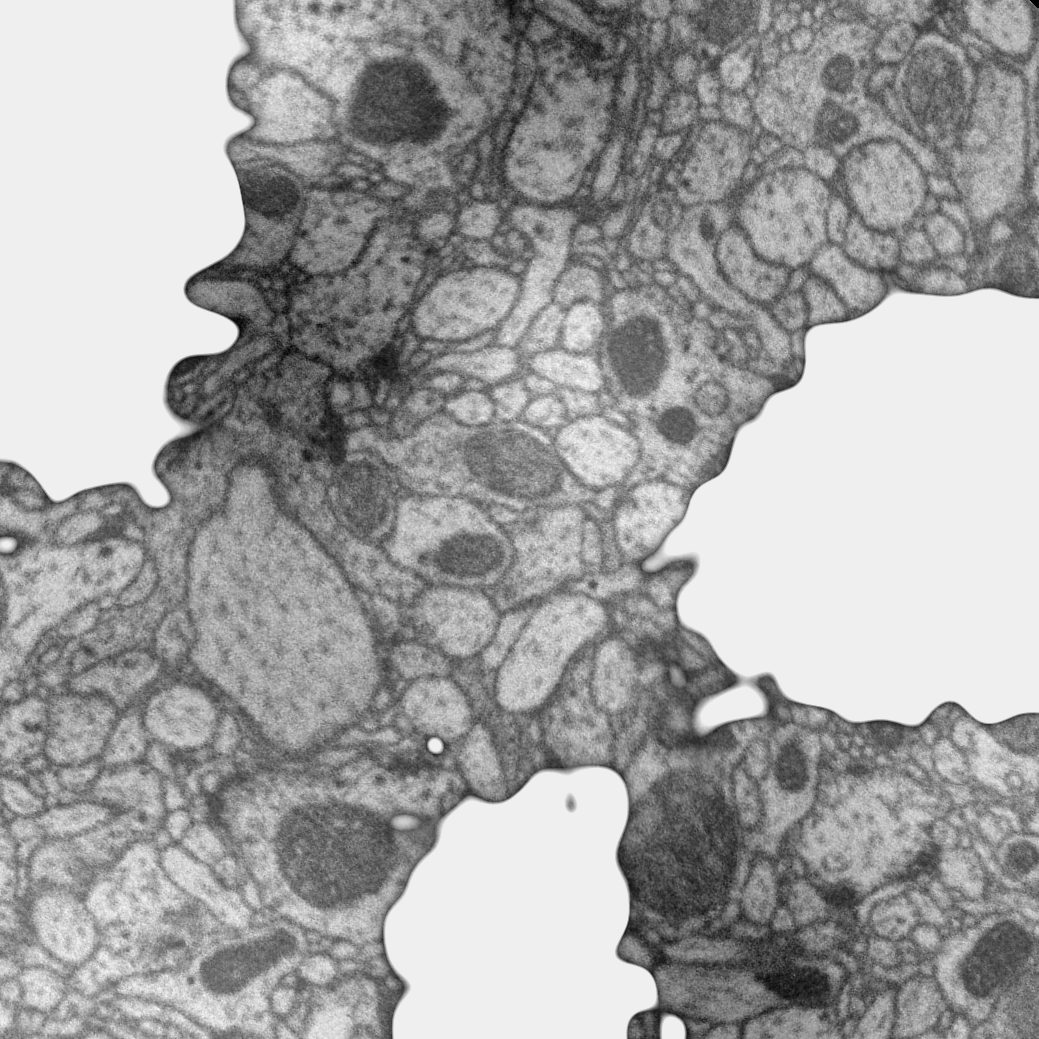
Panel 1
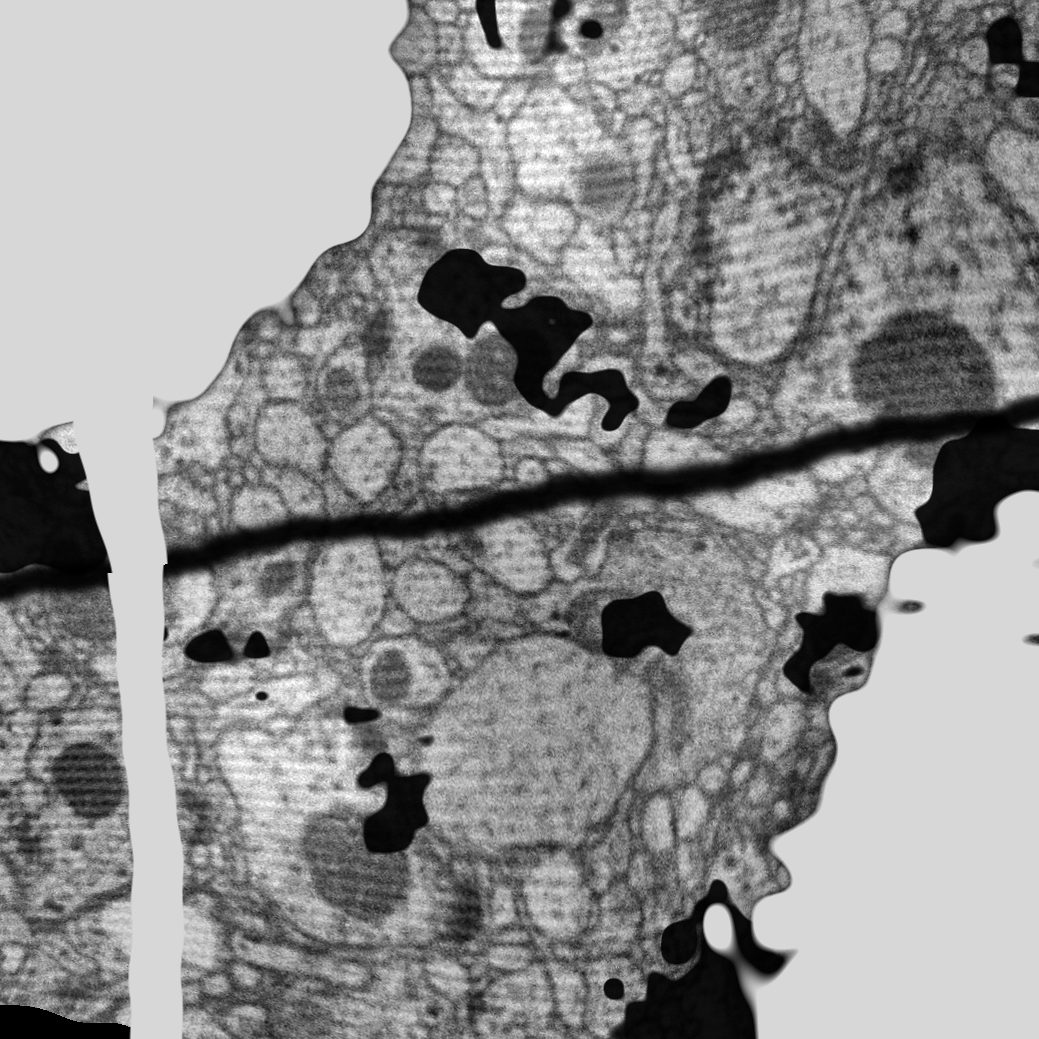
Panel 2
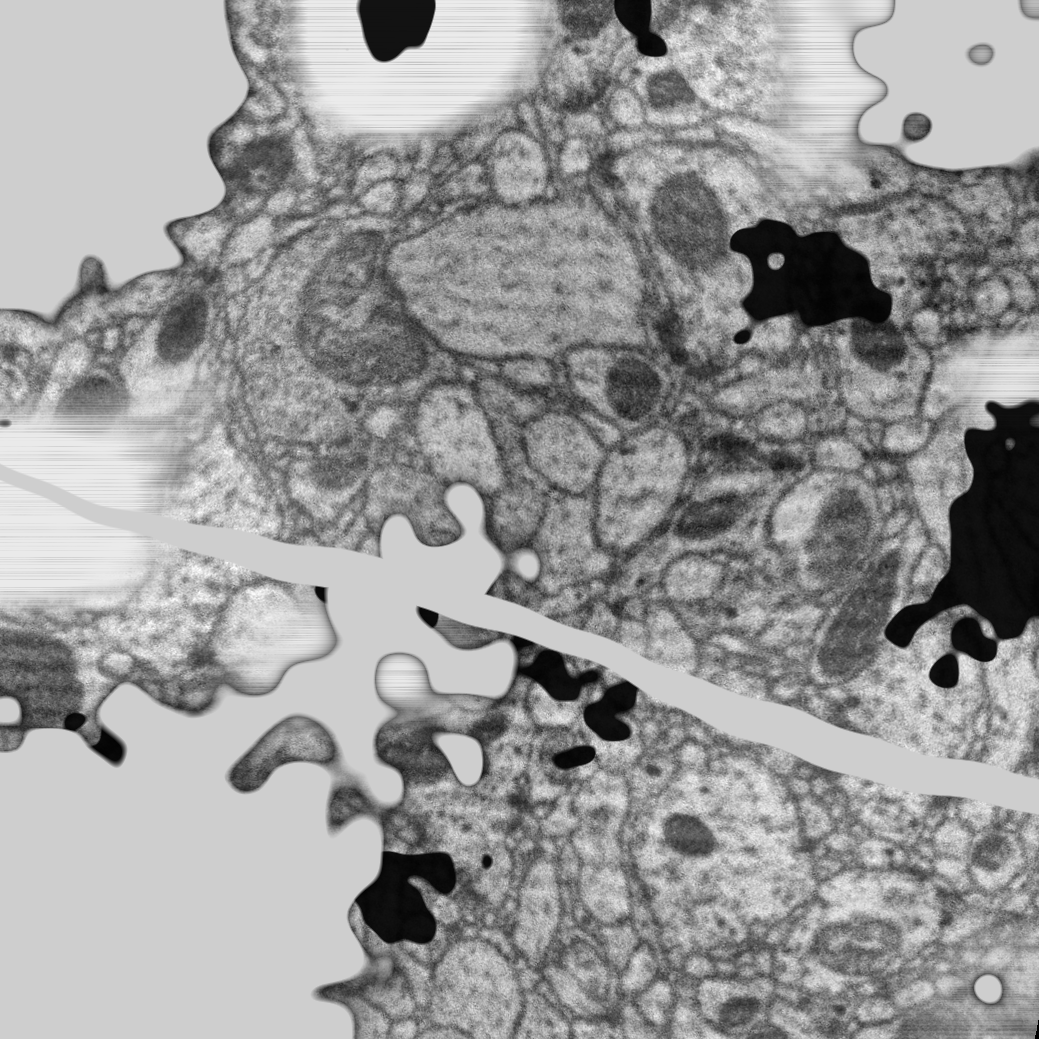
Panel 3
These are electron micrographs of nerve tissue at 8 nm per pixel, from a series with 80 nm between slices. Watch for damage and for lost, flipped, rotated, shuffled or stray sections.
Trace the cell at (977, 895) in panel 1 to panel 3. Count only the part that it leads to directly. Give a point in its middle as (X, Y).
(952, 482)

